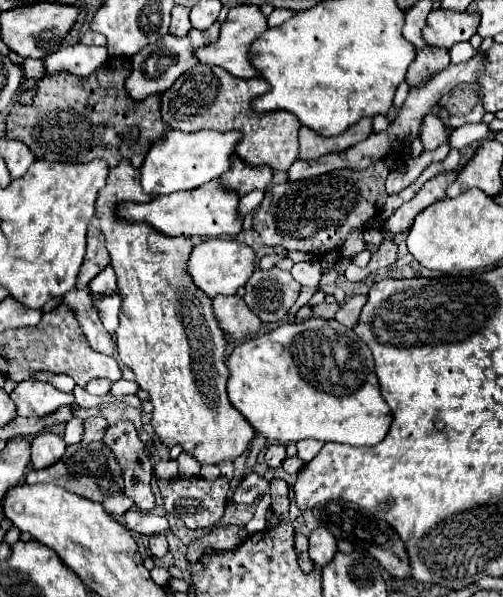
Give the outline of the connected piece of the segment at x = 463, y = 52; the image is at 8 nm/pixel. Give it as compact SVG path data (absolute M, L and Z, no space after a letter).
M469 41L459 42L450 49L450 59L452 63L459 64L471 59L475 54L475 50Z

